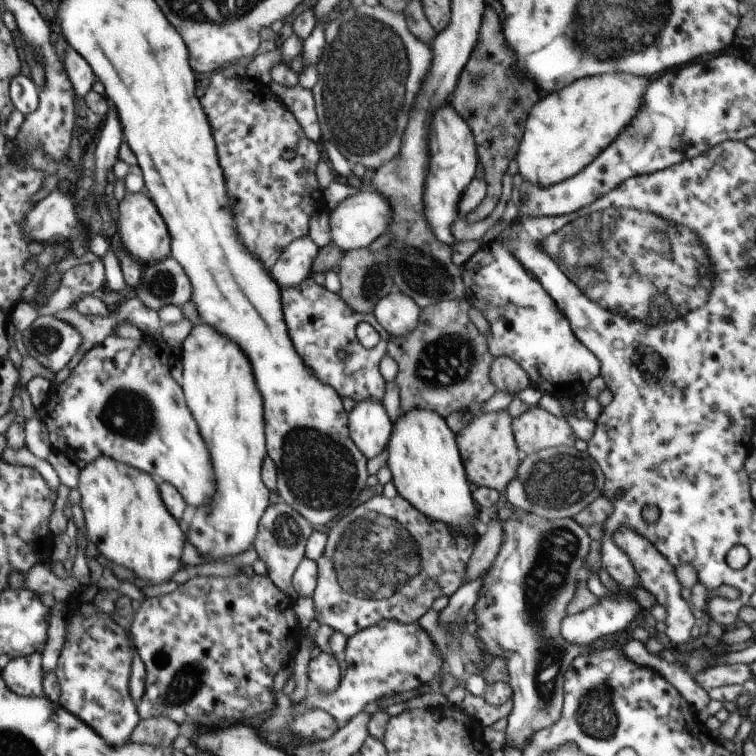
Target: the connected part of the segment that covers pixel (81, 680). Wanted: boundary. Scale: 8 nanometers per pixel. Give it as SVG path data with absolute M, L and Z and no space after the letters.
M92 601L76 604L78 620L68 618L63 649L55 668L62 685L60 704L80 717L112 746L123 745L131 740L131 734L142 720L138 705L129 691L136 650L134 640L130 630L128 632L118 625L109 613L99 611Z

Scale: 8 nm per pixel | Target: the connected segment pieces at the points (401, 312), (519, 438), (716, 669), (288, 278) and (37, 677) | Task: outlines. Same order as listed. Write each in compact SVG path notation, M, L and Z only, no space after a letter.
M396 289L374 303L373 307L376 320L390 336L396 338L412 332L417 327L420 311L421 308L413 298Z
M531 406L524 414L513 418L513 435L522 455L531 455L550 447L574 447L578 439L566 419L558 418L539 406Z
M735 663L712 665L702 673L694 677L700 687L709 691L714 687L726 685L742 685L746 680L754 676L751 668L747 664Z
M309 236L291 242L270 269L270 274L280 290L297 287L313 276L312 265L319 252L320 248Z
M38 650L23 657L16 657L2 669L1 677L19 696L44 697L42 659L43 653Z

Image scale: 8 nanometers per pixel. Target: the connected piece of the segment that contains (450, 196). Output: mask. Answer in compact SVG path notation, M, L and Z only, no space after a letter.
M450 105L440 106L434 111L429 124L429 154L431 162L425 182L425 217L432 227L436 238L445 245L455 242L450 227L462 215L459 212L459 200L462 193L475 177L478 168L479 154L471 126L460 116L460 113Z

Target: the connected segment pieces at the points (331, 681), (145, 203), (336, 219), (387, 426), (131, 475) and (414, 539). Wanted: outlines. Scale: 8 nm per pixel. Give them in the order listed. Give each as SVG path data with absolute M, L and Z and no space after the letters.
M324 652L311 658L307 673L321 692L317 696L334 692L343 677L339 658Z
M126 192L125 198L119 202L120 216L118 219L118 233L122 236L124 248L132 258L136 258L138 262L151 264L164 259L166 254L170 254L170 234L168 228L162 220L162 216L158 214L156 206L144 196L144 194L130 194Z
M360 191L344 200L339 206L329 211L332 243L336 243L342 252L369 247L374 240L389 230L393 210L390 201L378 191Z
M370 400L360 401L348 418L351 439L367 460L378 456L387 448L393 422L382 404Z
M104 456L91 461L80 471L77 486L82 497L80 506L84 512L88 536L98 547L101 556L132 569L141 580L152 585L171 580L171 576L182 566L181 554L187 539L179 521L168 512L156 482L156 478L146 471Z
M400 495L394 498L374 496L340 518L327 535L325 551L316 561L318 578L312 596L315 619L347 636L384 619L402 624L416 623L430 610L434 600L440 596L450 597L464 583L466 565L477 542L472 537L464 539L451 526L422 514Z

